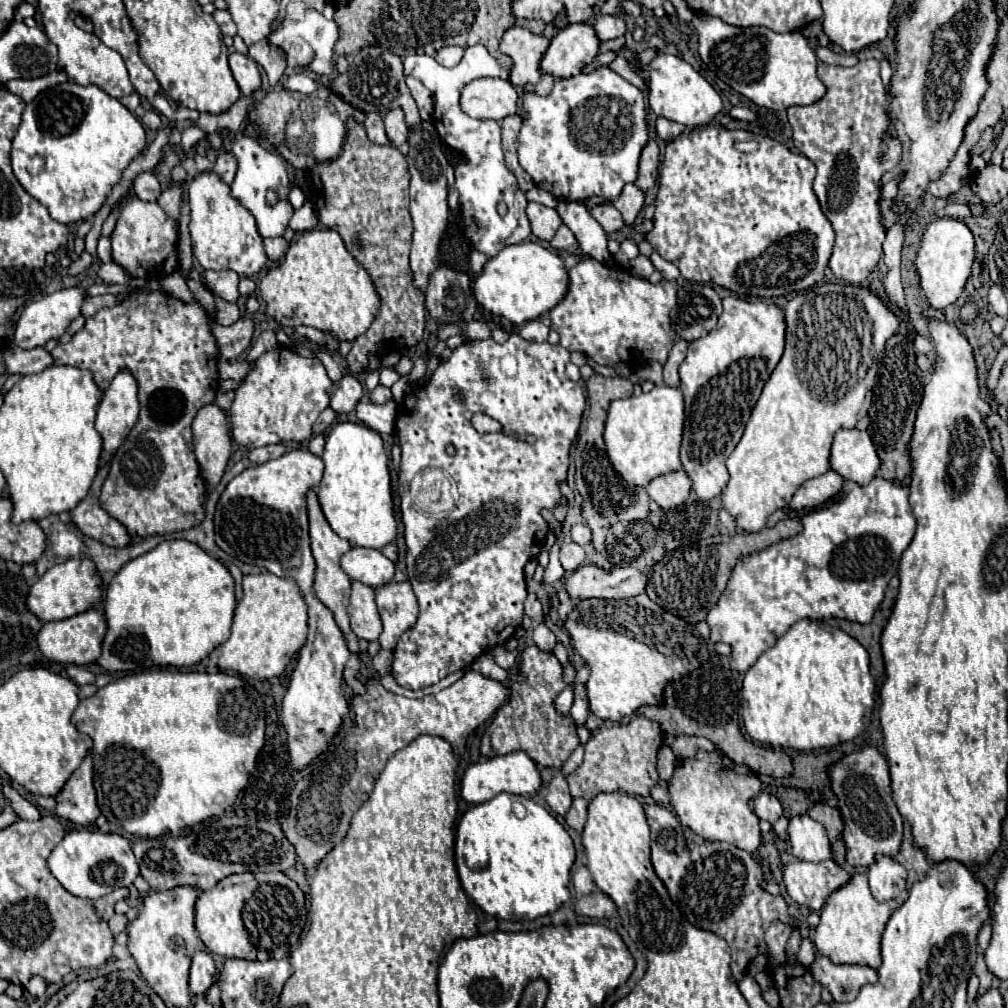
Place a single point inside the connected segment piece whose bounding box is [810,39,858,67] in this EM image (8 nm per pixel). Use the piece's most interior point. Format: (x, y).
(826, 55)

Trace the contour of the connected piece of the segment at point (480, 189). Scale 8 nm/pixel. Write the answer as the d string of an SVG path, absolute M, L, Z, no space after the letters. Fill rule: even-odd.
M482 45L468 47L458 65L446 69L436 63L430 55L410 55L404 59L404 73L418 79L434 97L434 119L432 125L448 147L462 153L462 161L454 167L454 187L460 195L460 215L466 225L466 235L472 239L474 247L488 257L494 257L500 249L510 243L520 243L530 237L530 223L522 211L522 205L516 201L518 183L512 171L504 165L504 153L500 145L500 125L496 121L472 119L460 109L460 93L464 85L478 77L500 77L508 79L508 71L498 65L494 57ZM504 201L508 205L508 213L504 217L498 215L498 203Z

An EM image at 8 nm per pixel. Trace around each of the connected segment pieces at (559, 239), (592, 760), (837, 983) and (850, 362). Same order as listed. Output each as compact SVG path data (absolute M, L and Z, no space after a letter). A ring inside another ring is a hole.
M562 225L562 227L556 231L556 235L554 235L554 239L550 241L550 245L552 245L554 249L558 249L558 251L578 253L578 241L576 241L576 237L572 235L572 231L570 231L566 225Z
M636 715L624 725L614 725L610 729L596 731L586 743L584 763L568 775L570 795L588 801L600 791L624 791L628 795L648 797L652 787L660 783L656 759L662 745L664 735L660 723L646 719L644 715Z
M816 955L814 963L810 965L812 975L816 981L828 989L838 1003L846 1003L856 999L858 991L866 983L876 983L876 971L866 965L838 965L832 963L824 955Z
M822 283L802 295L796 295L784 307L784 321L784 355L768 377L768 383L752 409L744 435L726 461L730 481L724 489L722 503L724 509L734 515L736 525L746 531L760 531L766 517L776 509L784 509L804 481L830 469L828 459L832 437L838 429L852 429L858 419L868 413L872 383L878 371L876 359L880 359L886 341L902 325L902 319L890 311L890 307L870 287L842 283Z

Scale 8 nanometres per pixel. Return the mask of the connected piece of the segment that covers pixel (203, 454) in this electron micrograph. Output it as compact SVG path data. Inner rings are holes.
M214 403L202 407L192 423L192 431L194 455L200 465L200 477L208 489L216 487L224 475L232 447L226 413Z

